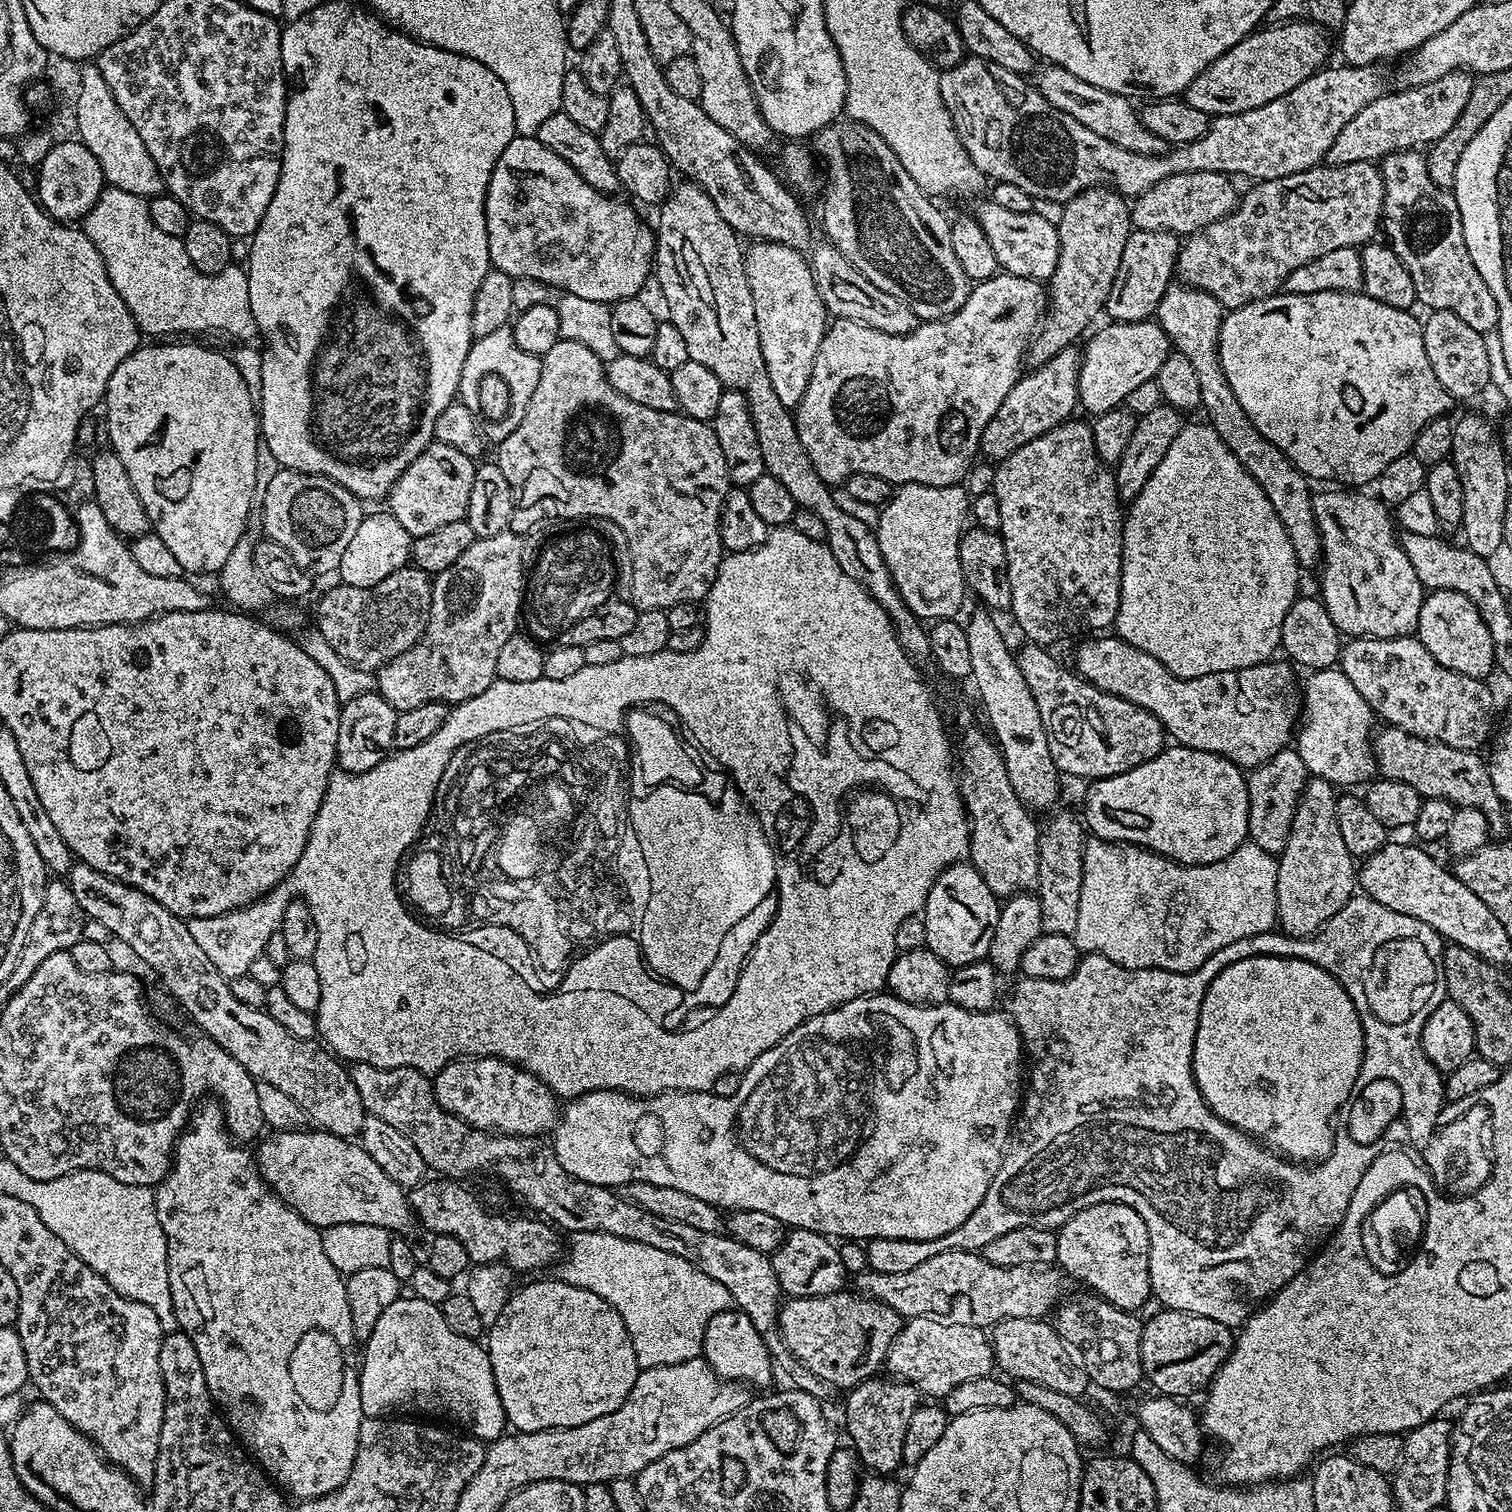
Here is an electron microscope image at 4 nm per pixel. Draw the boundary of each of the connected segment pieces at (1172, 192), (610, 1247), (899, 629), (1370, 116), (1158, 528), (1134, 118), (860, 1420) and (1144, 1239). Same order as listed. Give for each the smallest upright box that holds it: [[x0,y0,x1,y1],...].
[[1130,172,1238,238],[555,1232,733,1369],[654,182,930,661],[1323,72,1473,166],[1114,423,1302,680],[1034,63,1170,156],[844,1378,922,1474],[1055,1202,1152,1313]]

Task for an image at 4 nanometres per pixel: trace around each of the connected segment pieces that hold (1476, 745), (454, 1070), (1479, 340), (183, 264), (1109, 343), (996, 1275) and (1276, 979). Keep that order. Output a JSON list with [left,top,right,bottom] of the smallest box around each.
[[1338,635,1493,750],[432,1056,558,1137],[1422,310,1492,402],[82,186,254,342],[1078,319,1170,417],[855,1248,1065,1329],[1192,956,1364,1162]]

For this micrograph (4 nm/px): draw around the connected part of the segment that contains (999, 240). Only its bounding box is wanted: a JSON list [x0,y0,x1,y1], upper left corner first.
[974,198,1060,281]

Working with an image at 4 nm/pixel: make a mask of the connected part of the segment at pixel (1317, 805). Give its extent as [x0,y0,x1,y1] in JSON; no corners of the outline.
[1276,779,1358,936]

